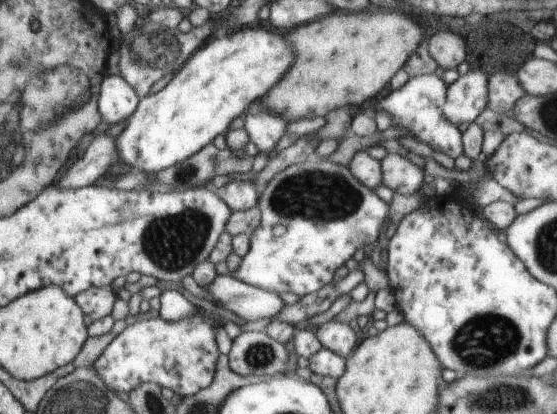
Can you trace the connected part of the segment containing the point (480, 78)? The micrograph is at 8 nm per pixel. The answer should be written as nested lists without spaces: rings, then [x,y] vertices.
[[[469,70],[457,81],[448,84],[444,114],[455,125],[472,124],[488,107],[489,75],[481,70]]]

